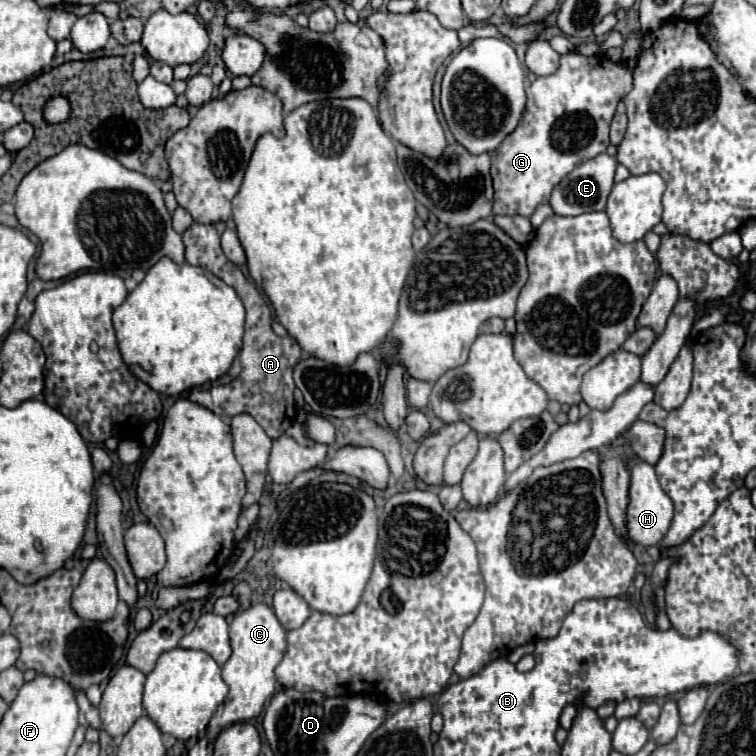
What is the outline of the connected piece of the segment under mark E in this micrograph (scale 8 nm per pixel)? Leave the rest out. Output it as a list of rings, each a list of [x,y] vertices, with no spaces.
[[[599,154],[583,164],[579,164],[571,174],[567,174],[551,192],[551,208],[559,216],[577,216],[581,212],[593,212],[593,210],[605,210],[607,196],[613,188],[613,176],[615,176],[617,160],[609,154]]]

